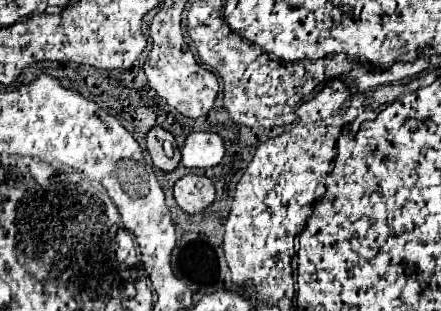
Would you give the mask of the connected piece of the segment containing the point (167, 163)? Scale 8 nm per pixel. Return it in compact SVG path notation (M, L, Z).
M159 126L151 128L151 130L147 132L147 152L151 154L151 160L153 160L153 164L155 164L159 170L171 172L171 170L175 170L175 168L179 166L179 160L165 156L165 152L163 152L163 142L165 142L165 140L171 142L171 144L175 142L175 138L173 138L171 132L167 132L167 130L159 128Z

